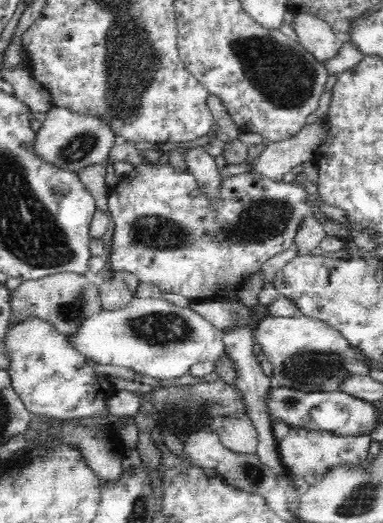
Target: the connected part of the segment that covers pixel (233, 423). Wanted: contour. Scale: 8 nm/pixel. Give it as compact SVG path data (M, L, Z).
M247 415L244 418L224 417L216 431L221 443L237 454L255 454L257 450L257 429Z

